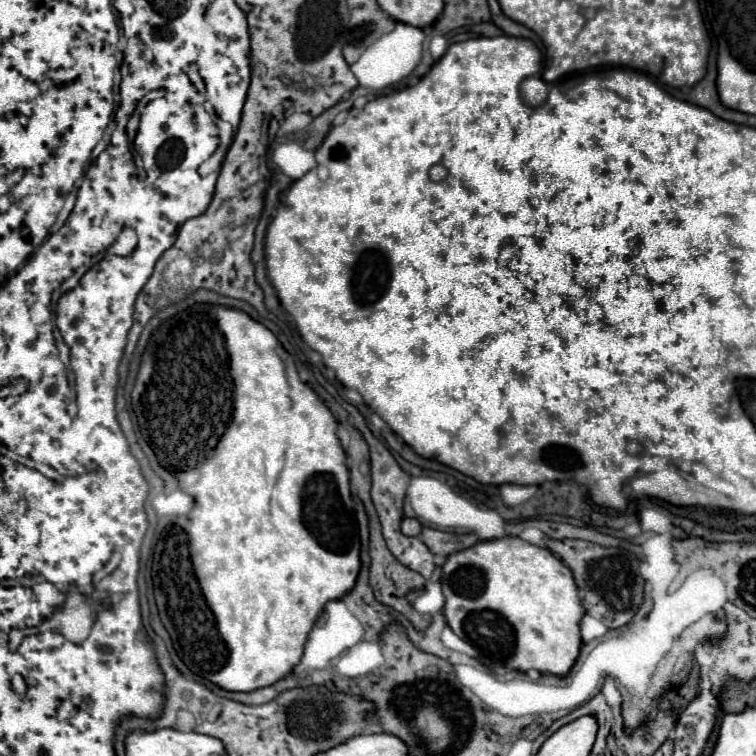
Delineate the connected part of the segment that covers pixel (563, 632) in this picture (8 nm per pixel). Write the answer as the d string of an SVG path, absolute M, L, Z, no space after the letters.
M520 537L478 541L446 559L442 567L442 591L446 597L444 617L448 627L490 661L518 671L536 669L540 673L566 677L578 659L582 647L580 621L586 611L572 579L572 571L568 571L552 551L536 547Z

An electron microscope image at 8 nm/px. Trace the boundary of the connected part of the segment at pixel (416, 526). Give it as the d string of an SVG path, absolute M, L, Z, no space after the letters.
M404 517L402 519L402 533L408 535L408 537L418 537L422 531L422 525L418 519L412 519L412 517Z

